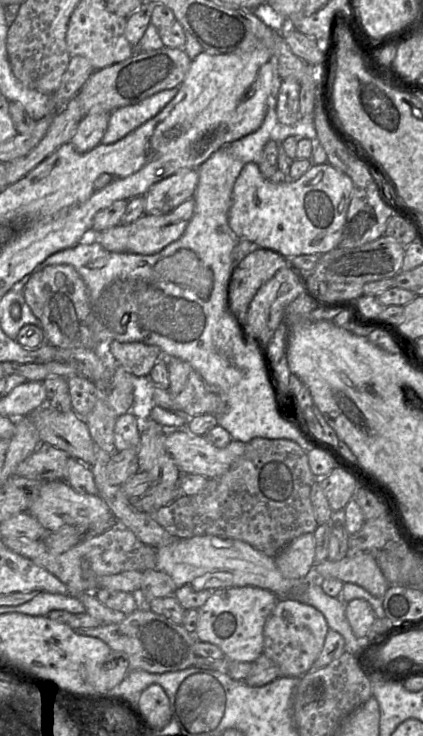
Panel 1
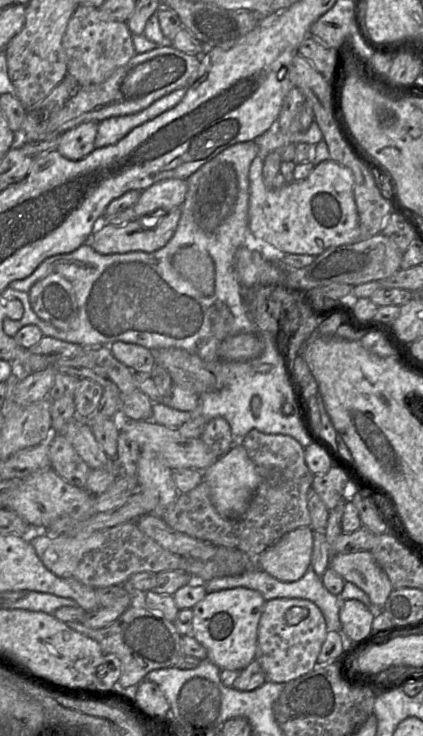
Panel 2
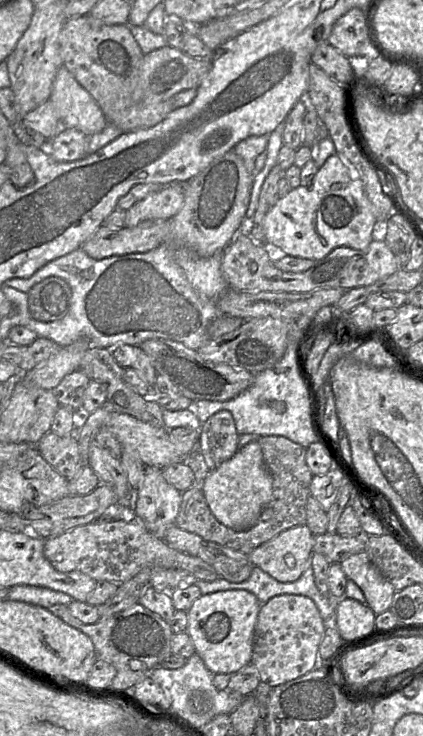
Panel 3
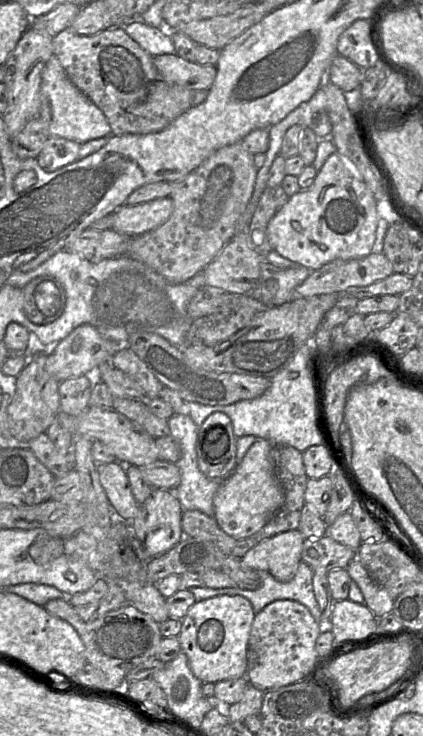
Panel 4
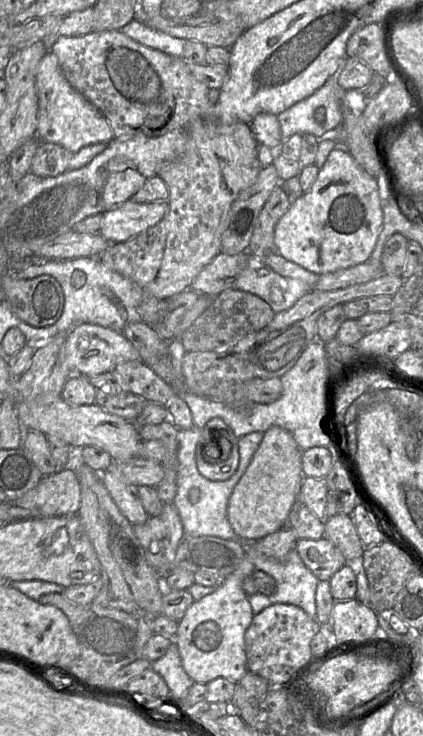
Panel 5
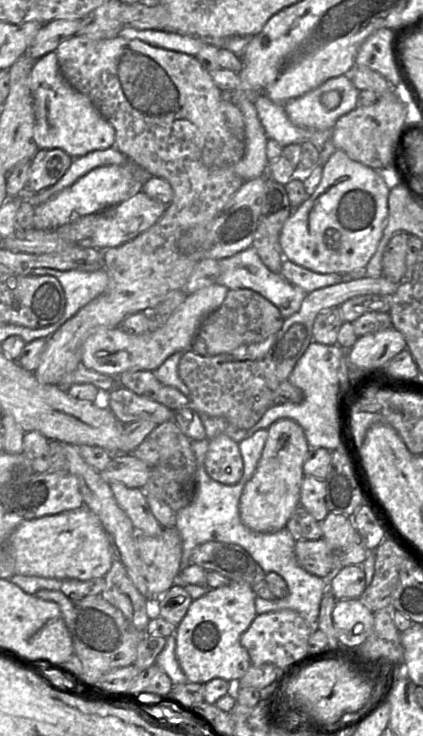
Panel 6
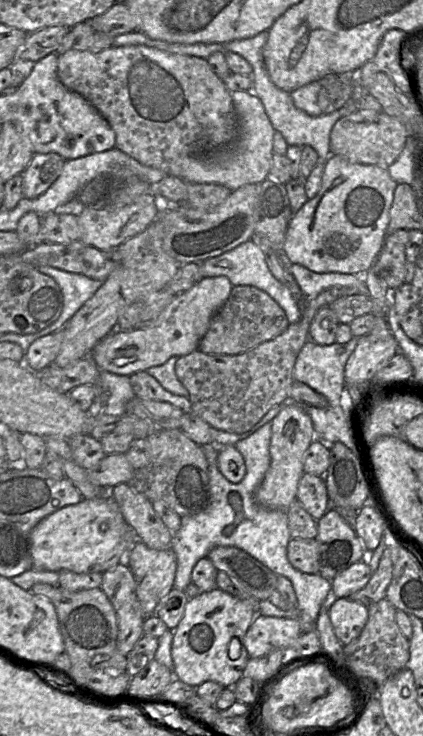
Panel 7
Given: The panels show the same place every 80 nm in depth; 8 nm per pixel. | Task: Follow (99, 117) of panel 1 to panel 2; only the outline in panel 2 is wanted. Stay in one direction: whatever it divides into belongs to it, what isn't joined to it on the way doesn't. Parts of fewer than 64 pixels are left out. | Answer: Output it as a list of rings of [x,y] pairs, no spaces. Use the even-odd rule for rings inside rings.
[[[98,122],[79,124],[58,137],[56,150],[69,160],[81,160],[95,149],[97,130]]]

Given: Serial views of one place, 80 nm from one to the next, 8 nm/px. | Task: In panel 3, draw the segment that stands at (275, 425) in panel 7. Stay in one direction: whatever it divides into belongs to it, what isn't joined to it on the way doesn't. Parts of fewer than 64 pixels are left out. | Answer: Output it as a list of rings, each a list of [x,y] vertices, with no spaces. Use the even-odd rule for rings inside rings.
[[[256,440],[240,447],[233,457],[211,470],[203,484],[203,494],[213,515],[235,531],[245,531],[257,523],[271,493],[272,479],[264,463],[261,445]]]

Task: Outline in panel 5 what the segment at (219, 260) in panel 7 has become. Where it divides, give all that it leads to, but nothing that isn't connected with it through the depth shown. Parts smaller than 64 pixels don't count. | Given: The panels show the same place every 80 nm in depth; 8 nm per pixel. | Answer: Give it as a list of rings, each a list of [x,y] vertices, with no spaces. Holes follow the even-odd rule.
[[[249,254],[246,268],[234,282],[234,289],[249,292],[263,299],[275,313],[290,309],[295,303],[312,289],[299,279],[279,275],[267,266],[264,259]]]

